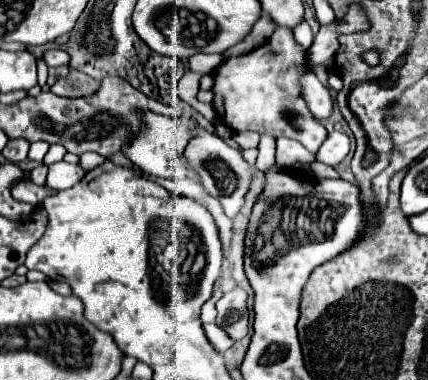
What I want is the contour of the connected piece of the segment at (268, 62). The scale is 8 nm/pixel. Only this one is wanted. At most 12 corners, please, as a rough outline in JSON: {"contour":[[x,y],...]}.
{"contour":[[278,28],[224,60],[214,108],[232,130],[282,134],[312,154],[326,128],[301,77],[316,65]]}

